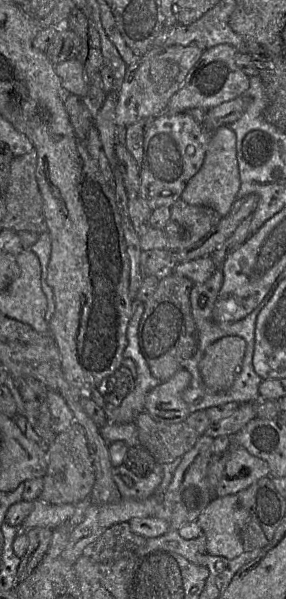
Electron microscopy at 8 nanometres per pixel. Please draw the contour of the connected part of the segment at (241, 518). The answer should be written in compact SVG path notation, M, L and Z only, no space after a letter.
M237 495L214 497L199 515L197 522L206 536L207 553L234 559L244 552L241 530L250 513L237 502Z

